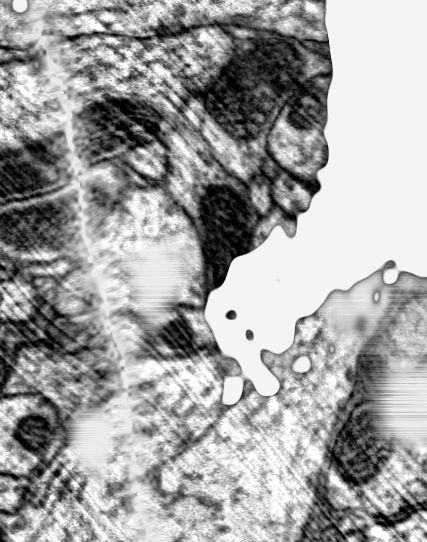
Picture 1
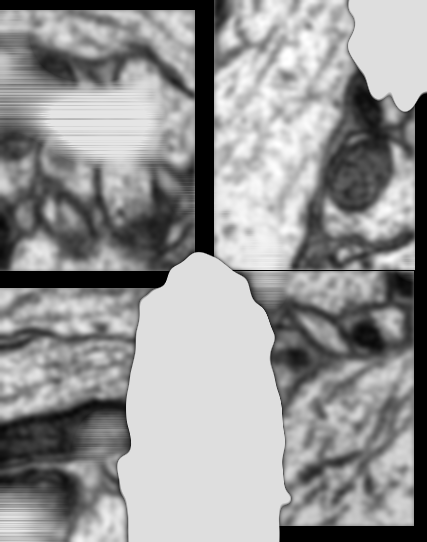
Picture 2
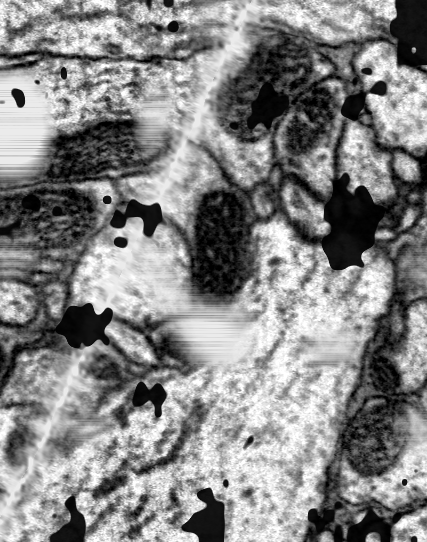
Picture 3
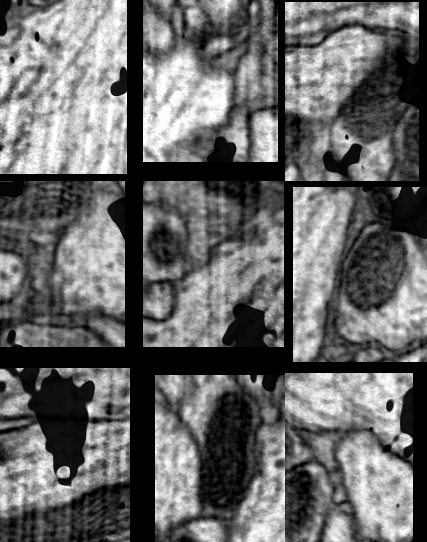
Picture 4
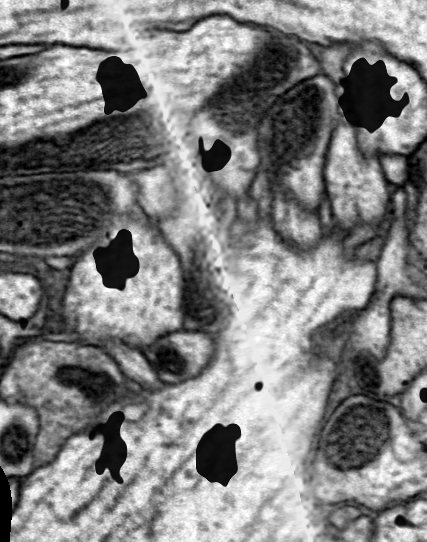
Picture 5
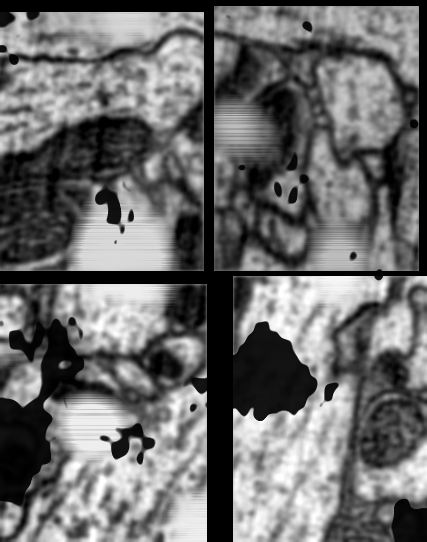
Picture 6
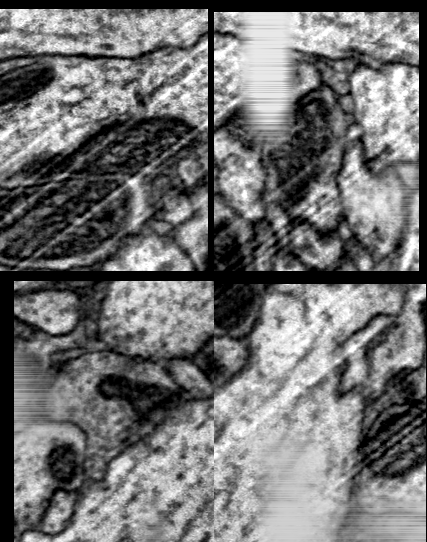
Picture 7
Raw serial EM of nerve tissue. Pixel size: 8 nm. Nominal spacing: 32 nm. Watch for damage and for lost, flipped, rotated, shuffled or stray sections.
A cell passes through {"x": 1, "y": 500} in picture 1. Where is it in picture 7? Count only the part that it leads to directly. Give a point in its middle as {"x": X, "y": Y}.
{"x": 59, "y": 514}

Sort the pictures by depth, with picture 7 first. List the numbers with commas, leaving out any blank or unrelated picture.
7, 6, 5, 4, 3, 2, 1

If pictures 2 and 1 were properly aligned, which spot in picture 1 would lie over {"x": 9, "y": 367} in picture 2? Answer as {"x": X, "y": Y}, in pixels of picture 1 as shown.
{"x": 24, "y": 79}

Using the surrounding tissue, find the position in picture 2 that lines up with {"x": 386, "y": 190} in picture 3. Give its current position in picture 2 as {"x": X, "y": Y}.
{"x": 148, "y": 209}

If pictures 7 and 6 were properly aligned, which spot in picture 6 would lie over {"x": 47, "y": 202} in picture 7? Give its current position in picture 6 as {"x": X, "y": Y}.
{"x": 10, "y": 206}

